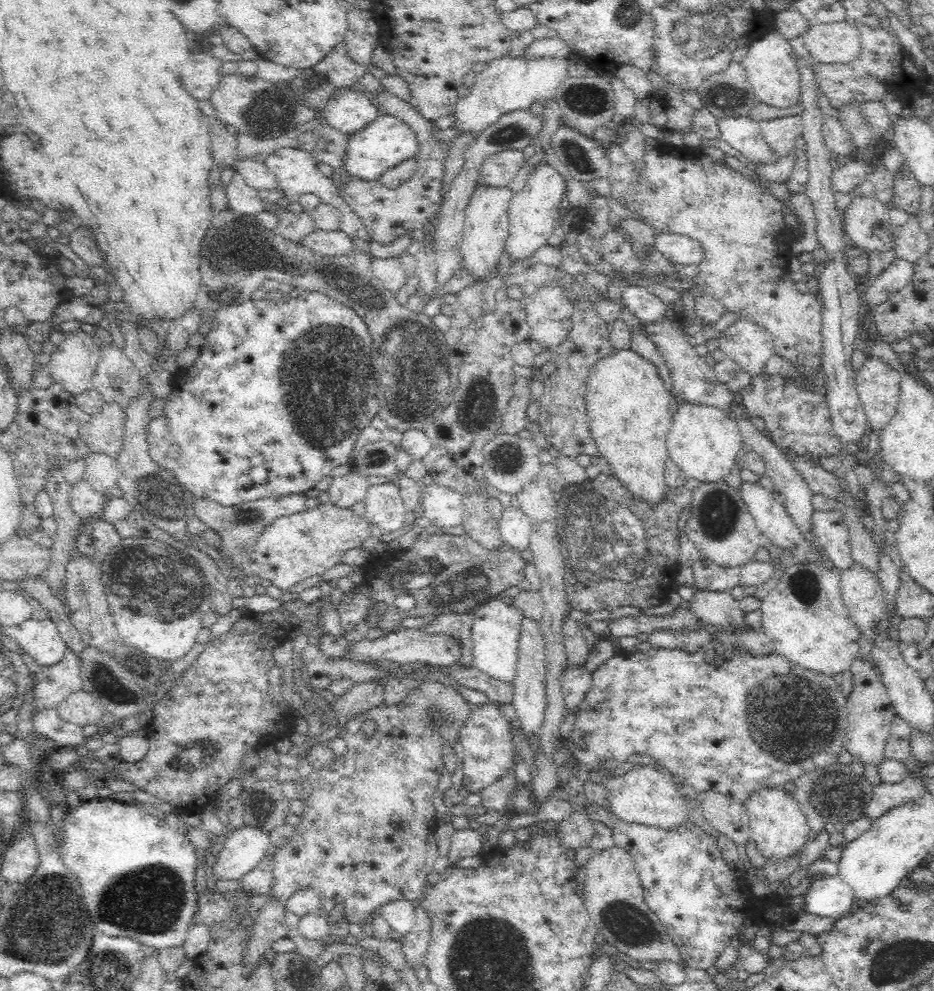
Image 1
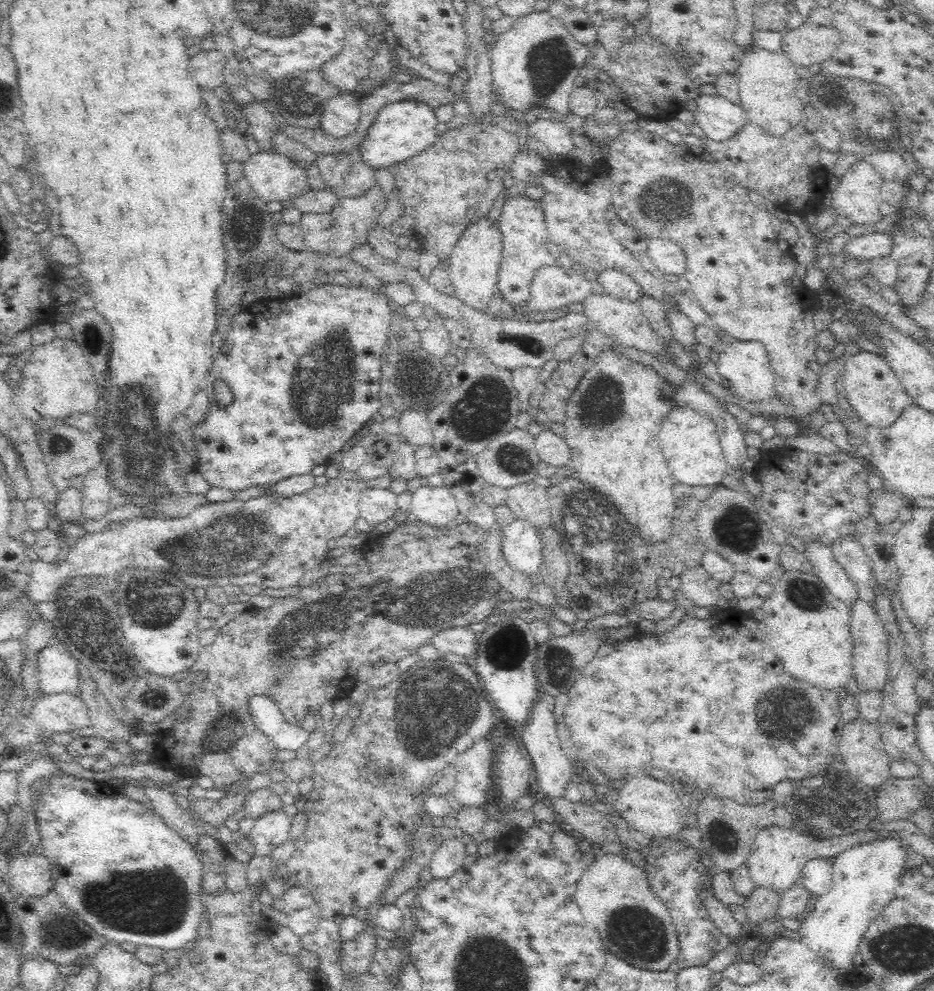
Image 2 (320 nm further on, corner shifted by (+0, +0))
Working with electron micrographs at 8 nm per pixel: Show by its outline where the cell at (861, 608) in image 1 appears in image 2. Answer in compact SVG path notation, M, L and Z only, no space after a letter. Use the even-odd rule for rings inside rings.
M858 599L851 607L851 637L853 638L853 681L858 684L858 690L860 691L878 691L881 694L882 690L886 688L886 682L888 682L889 671L889 640L885 633L885 626L880 620L877 610L873 603L868 604L862 599Z

